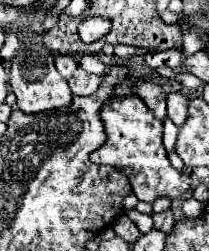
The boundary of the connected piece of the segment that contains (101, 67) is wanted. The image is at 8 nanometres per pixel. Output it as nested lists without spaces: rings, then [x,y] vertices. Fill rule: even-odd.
[[[85,54],[81,60],[79,60],[79,66],[91,74],[105,74],[105,64],[99,60],[99,56],[89,56]]]

